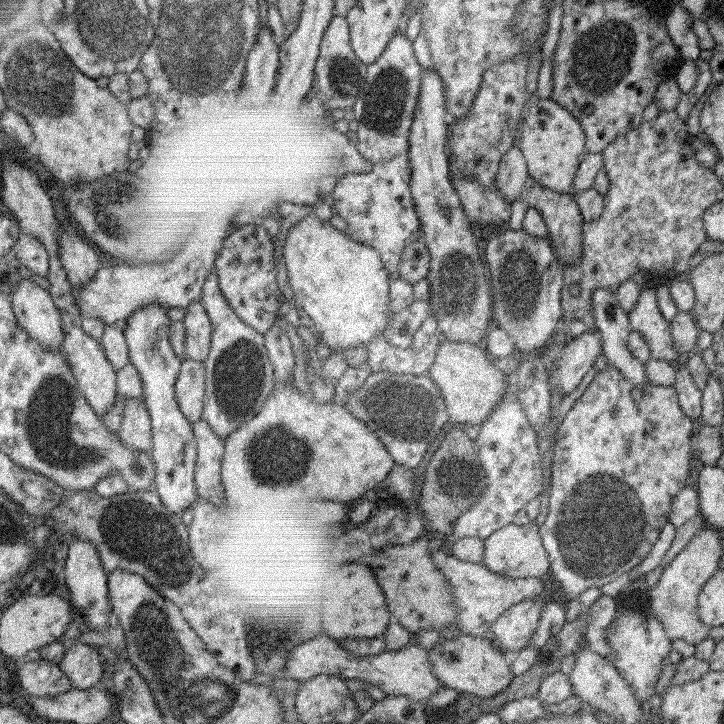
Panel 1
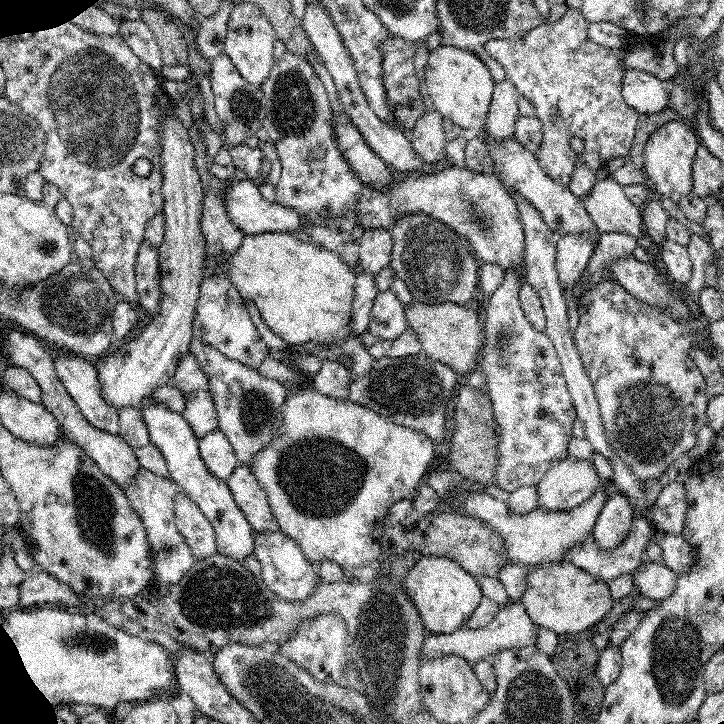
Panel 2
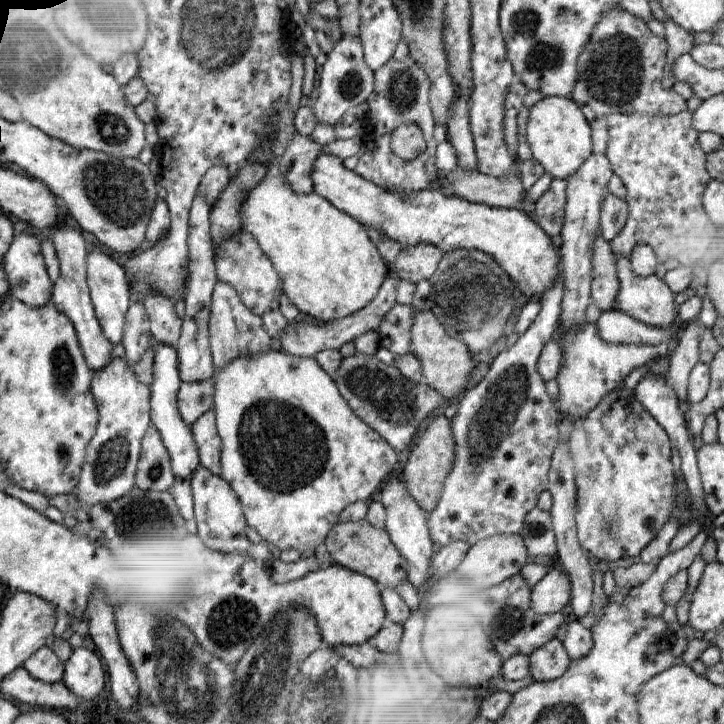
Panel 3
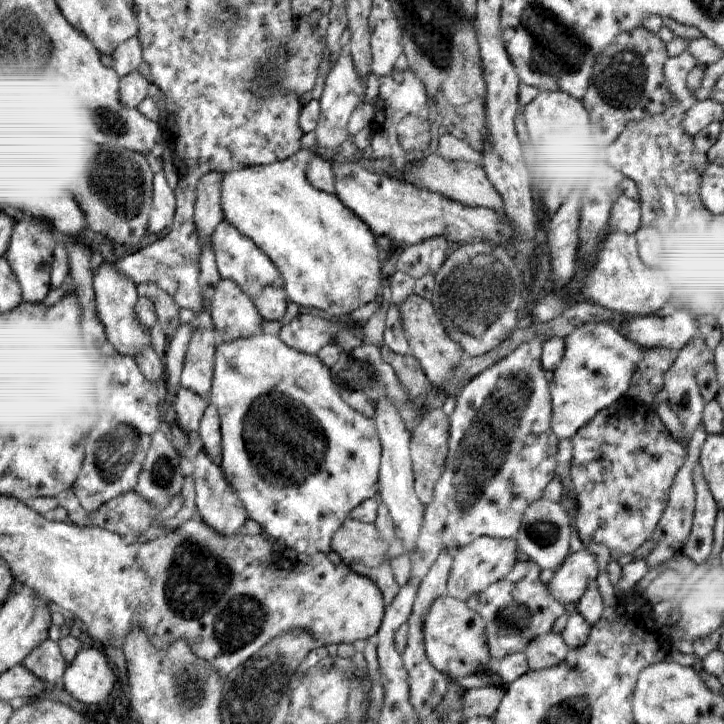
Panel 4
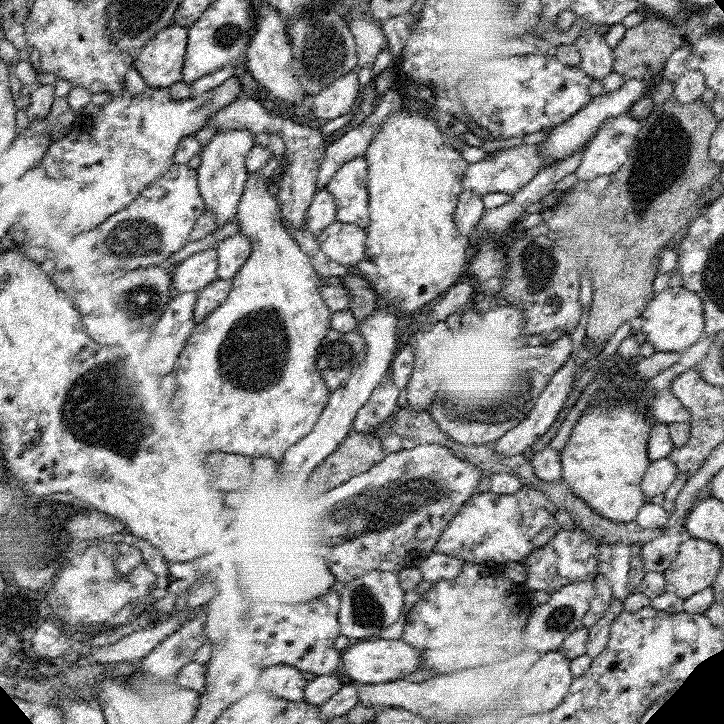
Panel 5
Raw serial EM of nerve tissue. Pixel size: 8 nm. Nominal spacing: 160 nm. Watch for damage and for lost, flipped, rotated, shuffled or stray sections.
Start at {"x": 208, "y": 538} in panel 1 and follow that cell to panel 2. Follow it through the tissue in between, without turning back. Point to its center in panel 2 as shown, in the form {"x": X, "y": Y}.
{"x": 287, "y": 571}

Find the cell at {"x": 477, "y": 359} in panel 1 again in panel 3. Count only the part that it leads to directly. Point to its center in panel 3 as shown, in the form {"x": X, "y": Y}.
{"x": 446, "y": 363}

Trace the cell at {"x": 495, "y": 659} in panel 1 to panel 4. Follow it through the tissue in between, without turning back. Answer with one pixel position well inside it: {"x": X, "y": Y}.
{"x": 455, "y": 636}

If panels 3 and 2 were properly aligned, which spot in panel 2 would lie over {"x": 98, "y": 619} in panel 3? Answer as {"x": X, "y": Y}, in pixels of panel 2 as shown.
{"x": 213, "y": 699}

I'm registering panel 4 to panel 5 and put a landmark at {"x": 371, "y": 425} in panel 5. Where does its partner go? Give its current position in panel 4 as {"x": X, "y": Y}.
{"x": 420, "y": 402}

